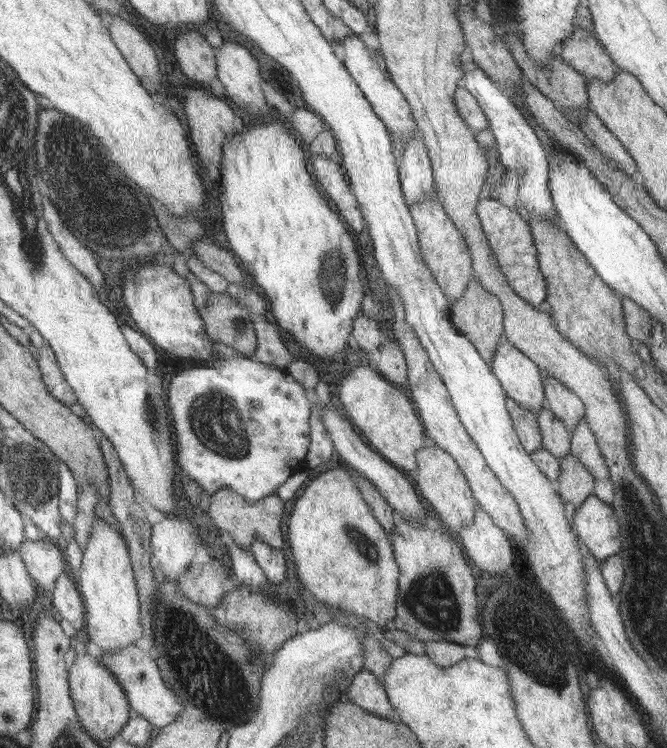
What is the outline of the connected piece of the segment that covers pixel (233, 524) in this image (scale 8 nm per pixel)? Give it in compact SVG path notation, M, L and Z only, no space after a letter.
M221 488L221 492L215 492L213 498L207 502L207 512L215 522L215 526L221 530L221 534L237 542L237 546L245 550L251 550L255 540L265 540L269 546L277 550L283 550L285 546L285 534L281 526L285 516L285 500L281 500L279 496L269 496L253 504L253 502L247 502L241 494L233 492L231 488Z

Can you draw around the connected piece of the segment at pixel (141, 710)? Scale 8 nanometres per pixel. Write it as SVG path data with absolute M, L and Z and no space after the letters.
M133 644L129 648L121 648L119 652L109 652L109 654L103 652L101 662L113 672L113 676L125 688L125 692L129 696L129 702L131 702L131 708L141 718L147 718L155 728L163 730L169 724L177 722L177 718L181 718L181 714L185 710L183 700L179 700L175 696L175 692L165 684L157 662L151 658L149 652L143 650L143 644Z

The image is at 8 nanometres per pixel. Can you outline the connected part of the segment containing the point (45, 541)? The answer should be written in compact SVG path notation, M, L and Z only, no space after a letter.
M41 538L37 542L27 540L21 550L21 558L43 592L53 590L57 580L69 572L67 554L49 538Z

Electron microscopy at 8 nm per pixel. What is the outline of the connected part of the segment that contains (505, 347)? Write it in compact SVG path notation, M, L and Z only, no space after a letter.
M509 340L499 346L495 362L493 362L493 370L495 370L497 378L501 380L501 384L505 386L509 398L517 400L523 408L535 412L539 434L541 434L541 448L549 450L555 458L565 458L567 454L571 454L571 434L567 432L567 426L563 426L563 420L555 418L555 414L549 412L549 404L545 404L545 410L539 410L541 402L543 402L543 388L545 386L541 386L541 370L537 370L537 368L539 366L535 366L533 360Z

